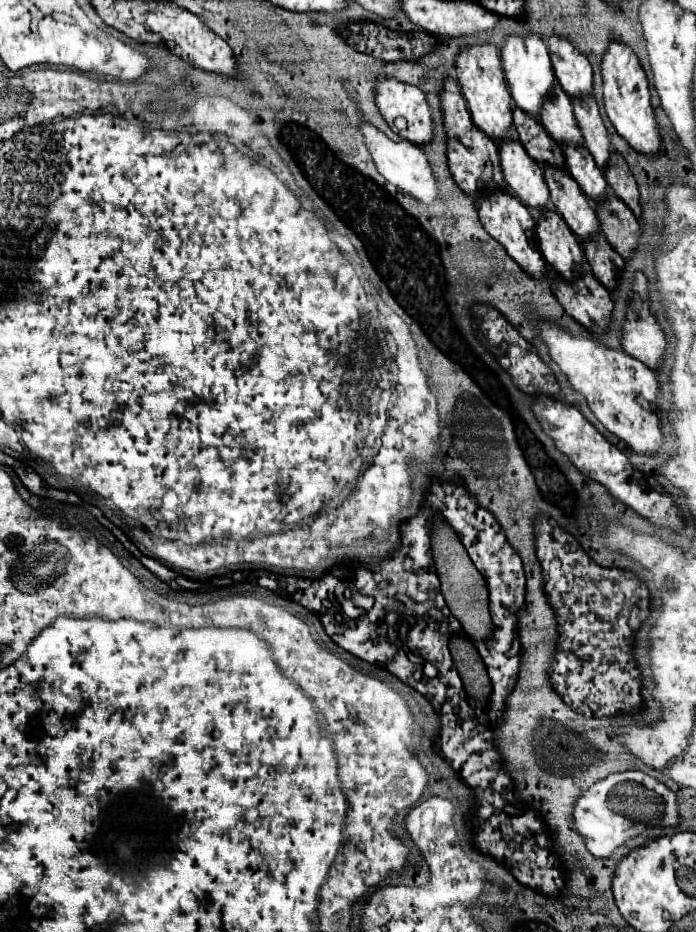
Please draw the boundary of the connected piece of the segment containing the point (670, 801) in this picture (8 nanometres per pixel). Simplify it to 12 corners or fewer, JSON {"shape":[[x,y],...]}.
{"shape":[[641,771],[581,793],[573,823],[595,857],[635,837],[677,797]]}

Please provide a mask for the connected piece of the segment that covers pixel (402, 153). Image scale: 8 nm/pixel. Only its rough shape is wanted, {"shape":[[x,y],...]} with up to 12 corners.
{"shape":[[367,121],[363,143],[389,183],[427,205],[439,195],[423,151]]}

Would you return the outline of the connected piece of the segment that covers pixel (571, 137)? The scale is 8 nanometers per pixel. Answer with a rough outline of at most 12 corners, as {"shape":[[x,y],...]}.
{"shape":[[553,81],[539,121],[555,141],[583,145],[571,97]]}

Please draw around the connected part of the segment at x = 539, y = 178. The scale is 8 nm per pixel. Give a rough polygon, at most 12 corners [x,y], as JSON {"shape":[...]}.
{"shape":[[517,137],[499,143],[505,183],[521,203],[547,209],[543,167]]}

